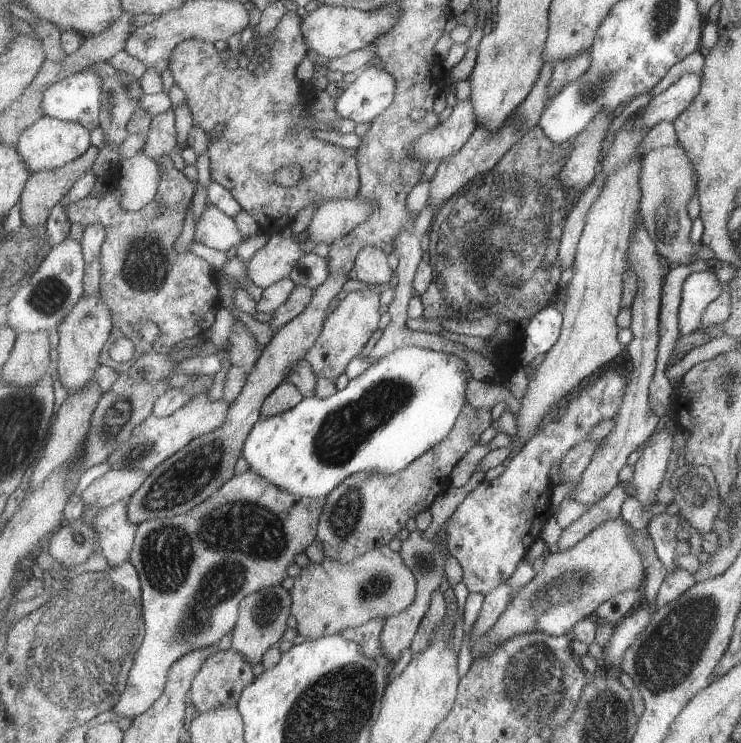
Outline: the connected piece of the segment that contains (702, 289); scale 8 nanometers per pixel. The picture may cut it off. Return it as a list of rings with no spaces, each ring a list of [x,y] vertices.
[[[700,271],[691,273],[682,290],[682,303],[679,311],[679,330],[688,335],[695,330],[701,331],[703,314],[711,302],[723,294],[723,284],[717,273]]]

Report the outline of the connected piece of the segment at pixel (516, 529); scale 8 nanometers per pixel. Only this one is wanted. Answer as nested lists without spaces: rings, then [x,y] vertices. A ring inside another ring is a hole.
[[[617,368],[604,370],[597,380],[571,398],[557,422],[547,424],[545,430],[524,444],[502,475],[491,481],[483,480],[450,514],[445,522],[447,548],[461,563],[465,574],[463,583],[469,591],[486,596],[515,574],[519,562],[527,556],[529,548],[540,538],[545,524],[554,515],[551,512],[553,466],[560,468],[569,450],[587,440],[597,424],[619,414],[627,386],[625,372]]]

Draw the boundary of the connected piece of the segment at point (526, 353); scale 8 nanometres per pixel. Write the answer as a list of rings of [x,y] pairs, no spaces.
[[[554,305],[538,312],[522,328],[521,367],[531,364],[539,354],[547,354],[559,342],[563,332],[564,316]]]

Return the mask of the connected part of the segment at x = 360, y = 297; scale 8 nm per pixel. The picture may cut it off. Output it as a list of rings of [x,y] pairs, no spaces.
[[[361,290],[340,297],[338,307],[325,321],[323,332],[315,342],[315,346],[309,350],[305,360],[313,367],[313,372],[318,379],[326,378],[336,380],[346,372],[347,366],[353,358],[361,355],[365,344],[371,340],[371,336],[379,330],[381,320],[381,294],[373,290]]]

